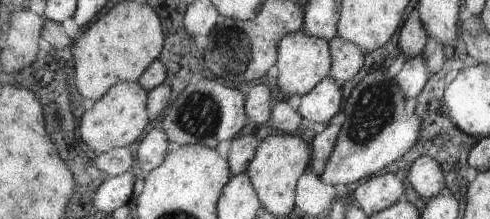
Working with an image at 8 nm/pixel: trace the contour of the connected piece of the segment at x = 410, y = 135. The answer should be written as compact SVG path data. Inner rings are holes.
M423 52L405 60L405 66L395 78L389 80L385 78L387 70L375 68L371 70L371 74L365 74L347 96L345 108L341 112L345 116L345 122L339 128L335 150L325 164L321 176L323 184L345 186L361 178L367 178L377 170L383 170L391 162L399 160L417 142L417 134L421 134L419 130L423 126L423 120L415 112L407 114L405 102L407 98L419 96L423 92L423 86L431 78L431 72L423 58Z

